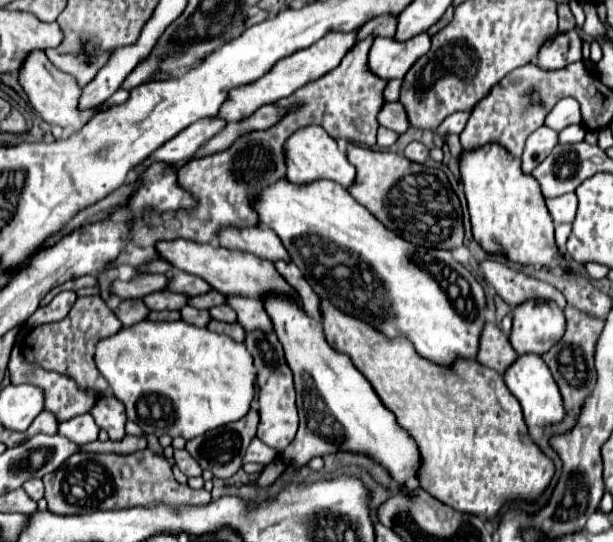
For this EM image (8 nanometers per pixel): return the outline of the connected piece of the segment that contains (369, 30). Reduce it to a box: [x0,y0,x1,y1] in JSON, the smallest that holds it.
[355,19,397,43]

